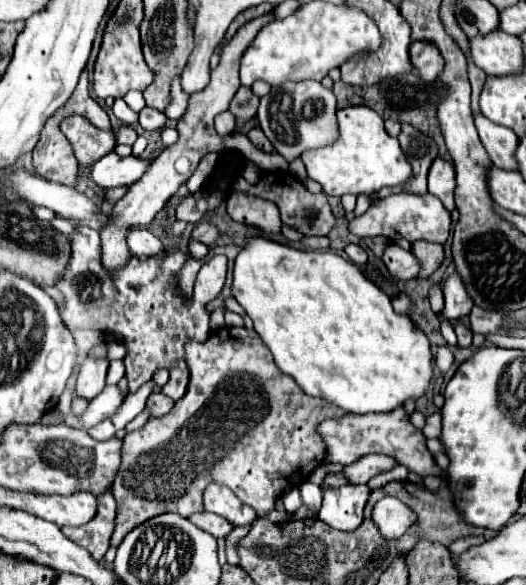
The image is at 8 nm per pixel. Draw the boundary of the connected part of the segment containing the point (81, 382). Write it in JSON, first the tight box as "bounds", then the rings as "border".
{"bounds":[76,358,108,400],"border":[[[86,358],[80,368],[80,374],[78,374],[76,394],[86,400],[92,400],[96,394],[100,394],[104,390],[106,372],[108,372],[108,360]]]}

